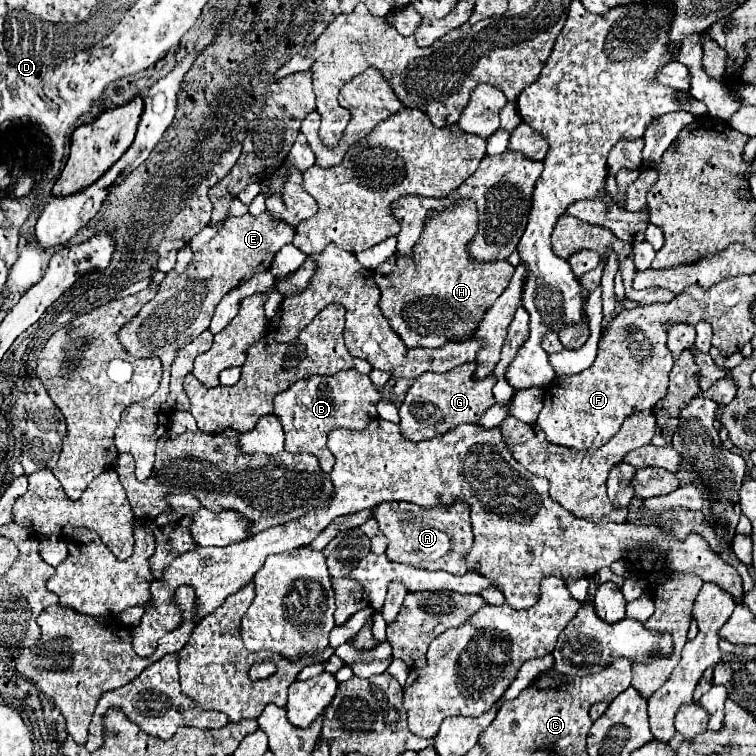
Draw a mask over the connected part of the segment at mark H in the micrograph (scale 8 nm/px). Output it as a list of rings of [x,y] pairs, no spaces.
[[[460,201],[456,207],[438,213],[428,215],[430,221],[426,223],[424,235],[414,247],[414,261],[404,259],[402,255],[392,255],[382,267],[374,271],[376,275],[376,285],[382,291],[380,299],[380,309],[384,311],[384,317],[392,323],[392,329],[396,329],[398,335],[402,335],[406,347],[442,347],[448,341],[470,337],[478,325],[480,319],[484,319],[486,311],[492,307],[494,299],[502,295],[506,289],[510,277],[514,275],[514,265],[506,261],[496,261],[496,263],[474,263],[468,259],[464,245],[476,235],[478,227],[478,211],[472,201]]]

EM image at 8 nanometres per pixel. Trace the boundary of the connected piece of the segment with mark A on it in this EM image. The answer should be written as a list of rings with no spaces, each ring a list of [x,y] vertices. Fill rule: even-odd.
[[[456,499],[452,505],[444,507],[420,507],[416,503],[404,501],[380,503],[372,509],[372,513],[374,519],[368,519],[364,525],[360,525],[360,531],[372,541],[372,553],[380,555],[386,551],[386,557],[390,561],[412,565],[418,569],[442,569],[456,575],[462,575],[468,569],[466,557],[474,537],[470,527],[470,507],[462,499]],[[384,537],[388,539],[388,549]],[[446,555],[450,555],[450,559],[444,559]]]

